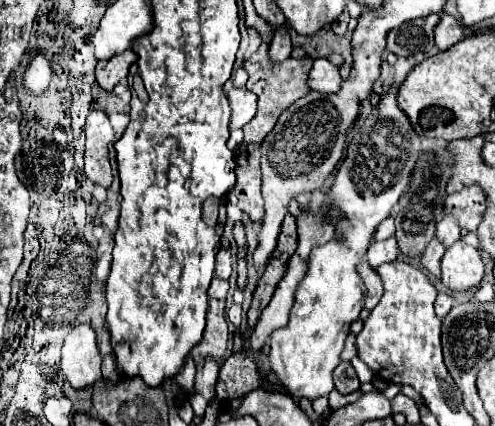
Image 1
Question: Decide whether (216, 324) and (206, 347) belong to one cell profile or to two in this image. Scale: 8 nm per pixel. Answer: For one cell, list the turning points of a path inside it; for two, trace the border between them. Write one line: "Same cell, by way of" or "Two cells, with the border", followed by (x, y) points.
Same cell, by way of (210, 337)

